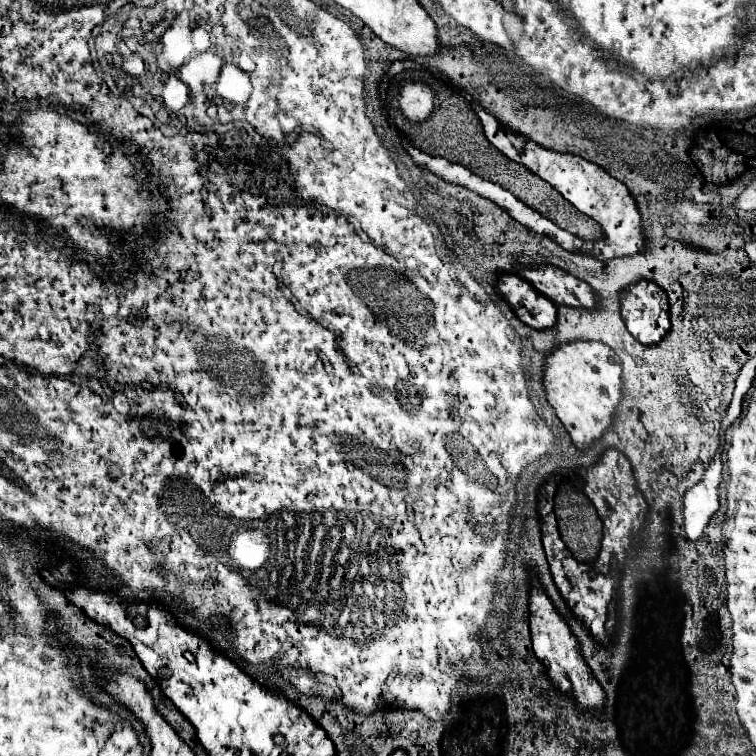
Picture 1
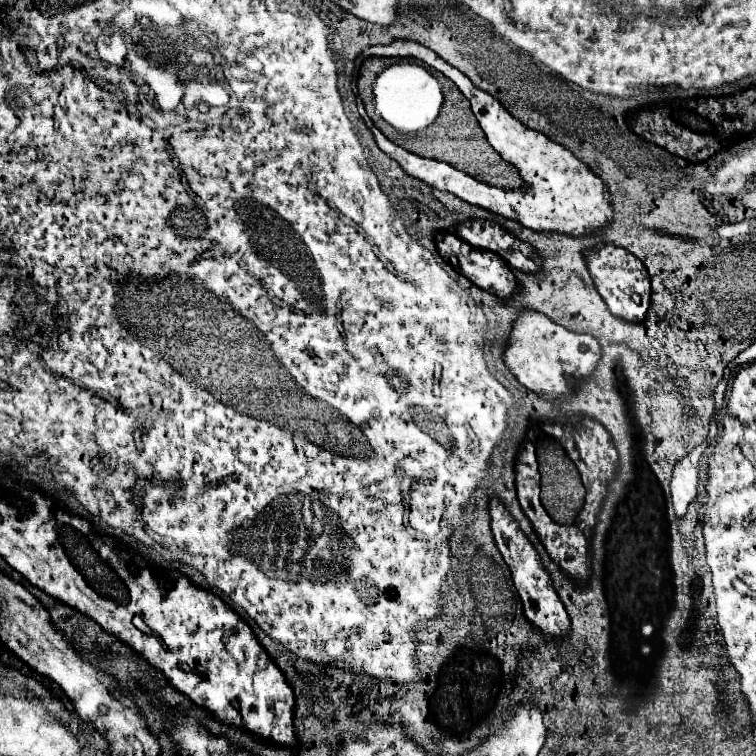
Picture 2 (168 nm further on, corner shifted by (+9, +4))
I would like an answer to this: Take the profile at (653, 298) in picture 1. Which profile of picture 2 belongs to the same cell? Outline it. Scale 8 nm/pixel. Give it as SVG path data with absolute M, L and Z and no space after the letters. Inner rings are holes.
M600 245L598 249L588 253L586 261L588 261L590 275L592 275L592 279L598 287L598 293L602 295L602 299L608 305L610 313L616 315L616 317L622 317L630 323L644 321L646 313L650 309L652 287L650 287L648 271L642 265L642 261L636 259L626 249L620 249L620 247L614 247L614 245Z

